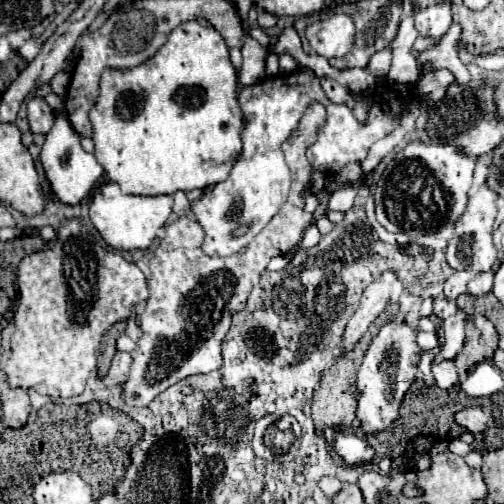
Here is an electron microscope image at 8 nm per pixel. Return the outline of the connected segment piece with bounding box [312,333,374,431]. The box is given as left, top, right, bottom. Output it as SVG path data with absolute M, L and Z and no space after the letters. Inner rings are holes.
M366 333L356 343L356 347L352 351L348 351L344 355L338 355L334 365L330 365L324 371L320 383L314 391L314 399L312 399L312 419L314 419L318 431L322 431L326 425L330 425L330 427L340 427L340 425L342 427L352 427L354 425L354 421L356 421L356 399L360 395L360 391L356 391L356 373L362 365L364 353L366 353L372 337L374 337L374 333Z

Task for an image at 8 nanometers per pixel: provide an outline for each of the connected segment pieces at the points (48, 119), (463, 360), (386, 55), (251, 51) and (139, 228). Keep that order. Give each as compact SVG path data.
M34 97L28 101L28 122L32 133L48 133L52 129L56 115L52 111L52 107L42 99L42 97Z
M472 315L472 319L468 319L466 323L464 347L454 359L458 373L464 375L468 369L478 365L482 359L492 357L496 347L498 347L498 333L492 321L484 319L484 315Z
M390 46L376 52L370 59L367 69L372 75L386 76L390 70L392 62L392 50Z
M246 37L242 47L242 67L240 67L240 83L254 85L266 79L266 55L268 49L260 45L256 39Z
M106 181L102 183L90 203L90 219L102 239L114 249L146 249L156 239L156 231L166 225L166 219L172 213L172 195L158 195L158 197L140 197L140 195L126 195L120 191L118 183Z

